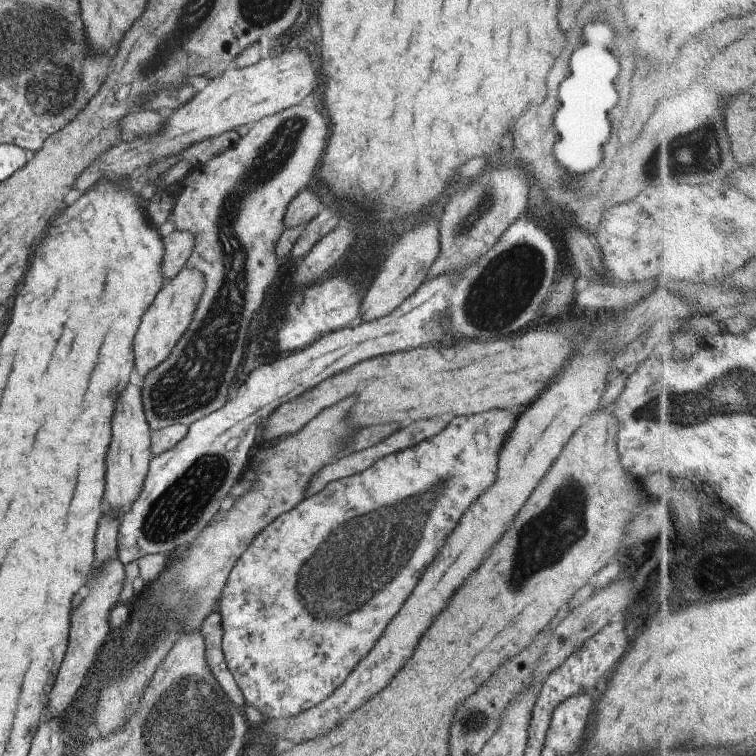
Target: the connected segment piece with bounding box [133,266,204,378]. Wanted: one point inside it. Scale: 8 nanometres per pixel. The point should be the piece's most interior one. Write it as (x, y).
(163, 323)

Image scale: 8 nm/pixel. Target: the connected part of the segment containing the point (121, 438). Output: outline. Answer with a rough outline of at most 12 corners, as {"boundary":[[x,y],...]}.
{"boundary":[[135,384],[117,396],[105,456],[103,509],[137,498],[151,430]]}

